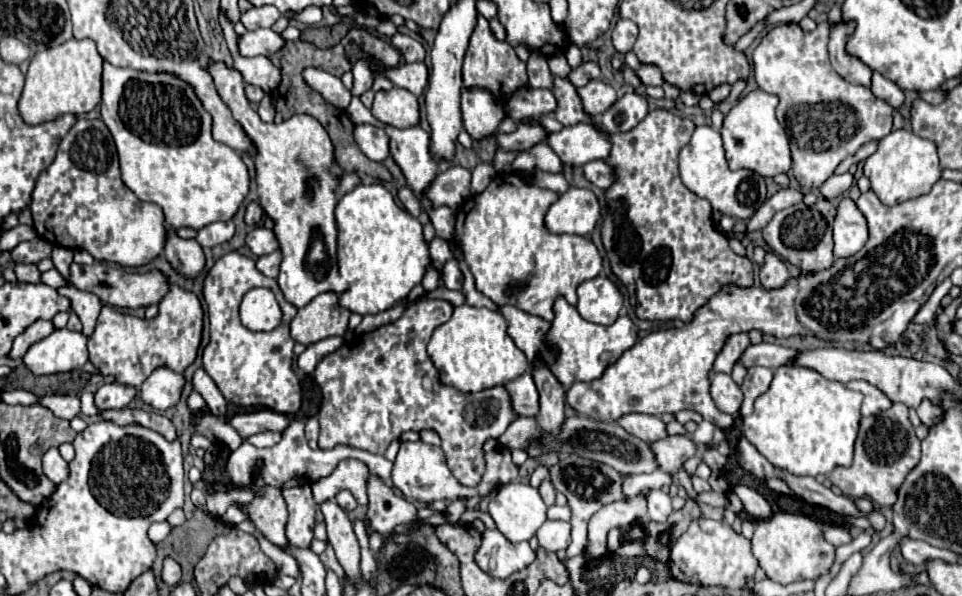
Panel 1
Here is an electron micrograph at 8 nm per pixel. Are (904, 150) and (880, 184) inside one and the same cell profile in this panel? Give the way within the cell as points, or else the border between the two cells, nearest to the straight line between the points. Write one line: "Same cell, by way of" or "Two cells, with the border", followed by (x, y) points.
Same cell, by way of (887, 163)

